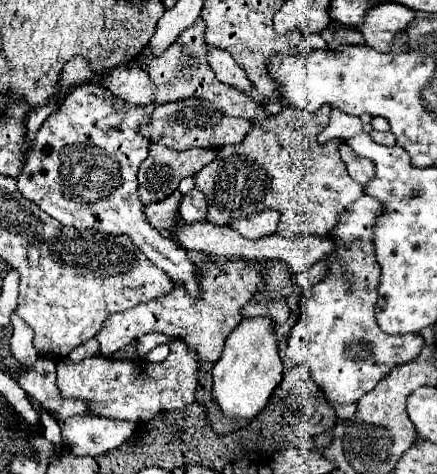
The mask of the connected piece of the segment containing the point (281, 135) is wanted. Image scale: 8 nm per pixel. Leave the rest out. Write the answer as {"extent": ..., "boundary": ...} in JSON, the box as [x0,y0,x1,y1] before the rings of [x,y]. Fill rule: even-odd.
{"extent":[194,104,364,238],"boundary":[[[330,104],[314,114],[284,108],[266,120],[252,120],[254,128],[240,144],[222,146],[216,160],[194,174],[196,188],[208,198],[208,222],[228,226],[232,218],[272,208],[280,212],[278,234],[286,238],[298,234],[326,236],[336,228],[340,214],[364,194],[364,188],[350,178],[340,158],[342,140],[334,138],[326,144],[316,140],[328,126],[330,110]]]}

